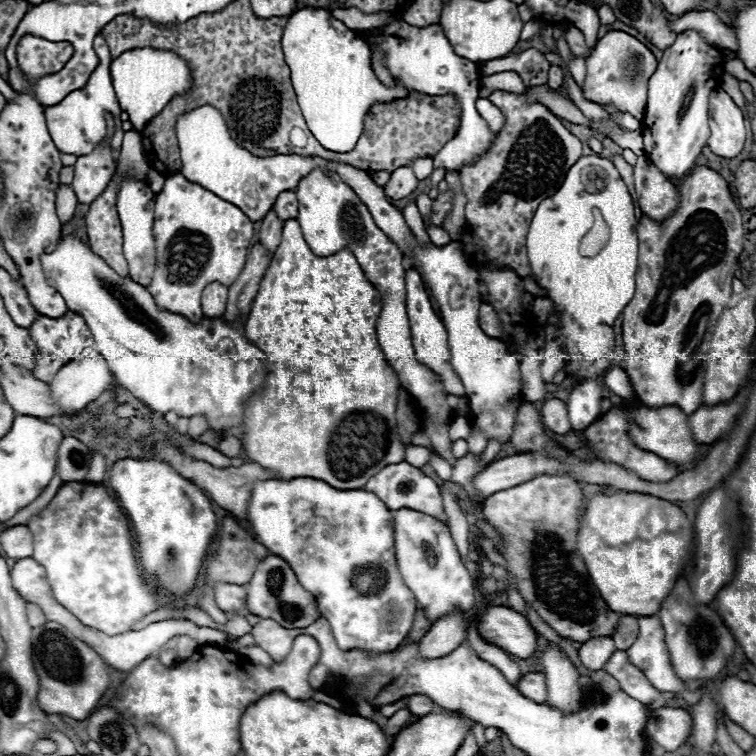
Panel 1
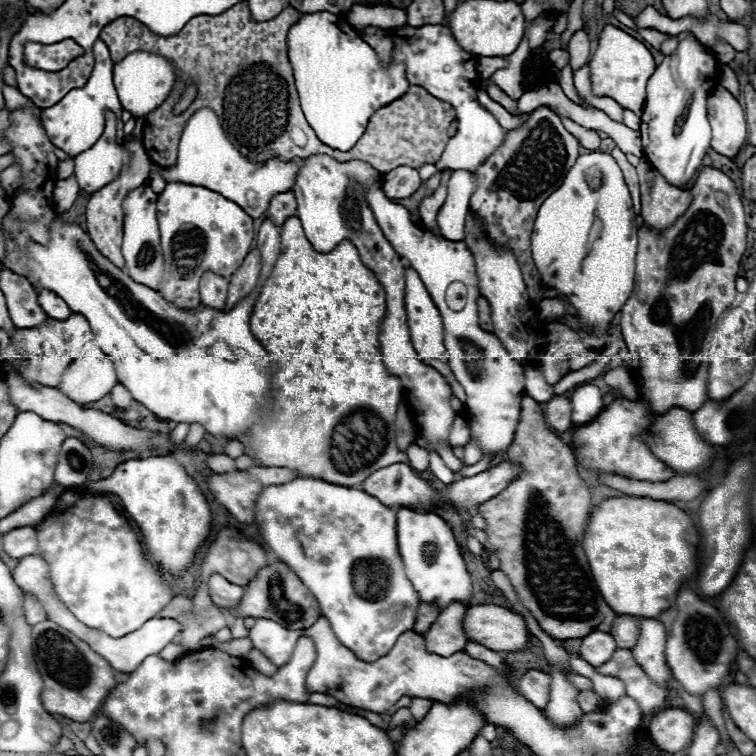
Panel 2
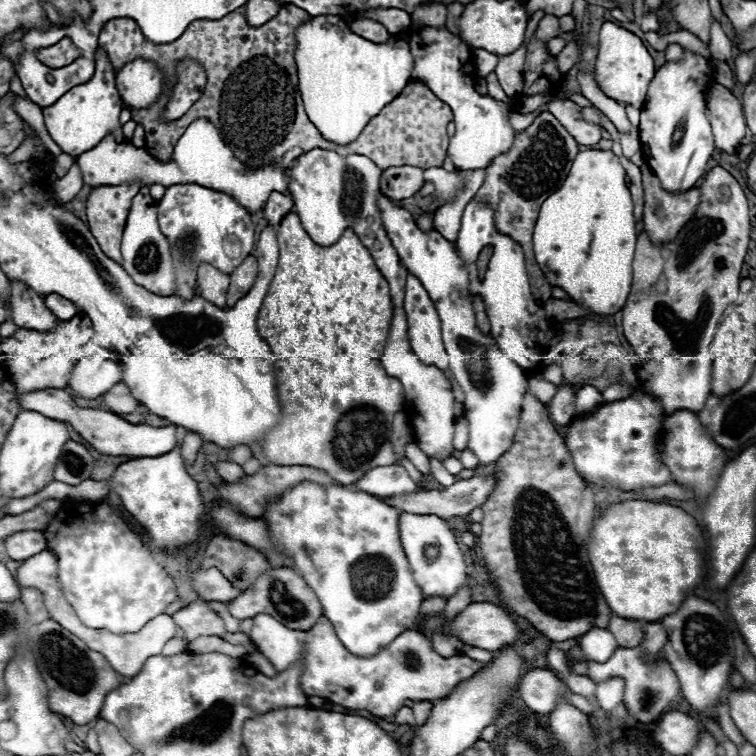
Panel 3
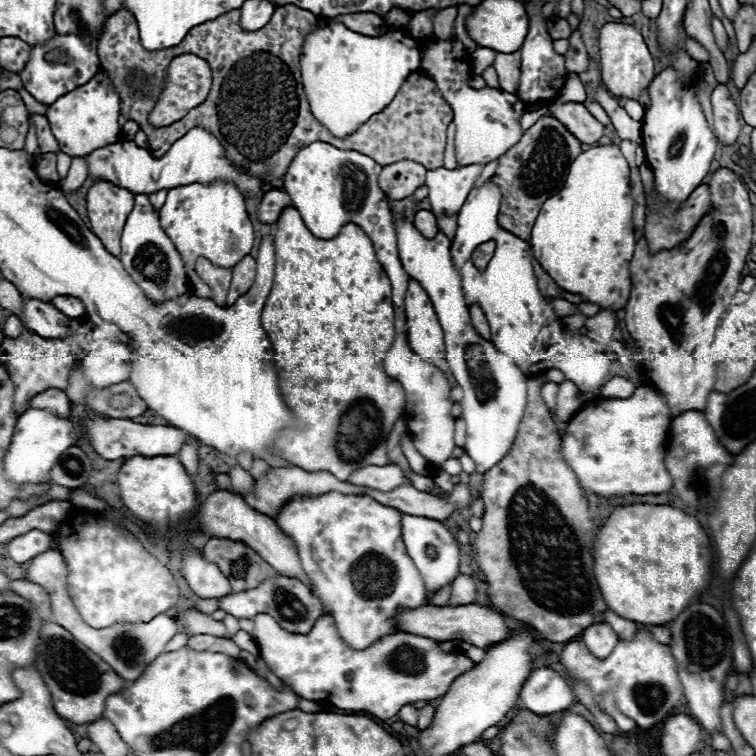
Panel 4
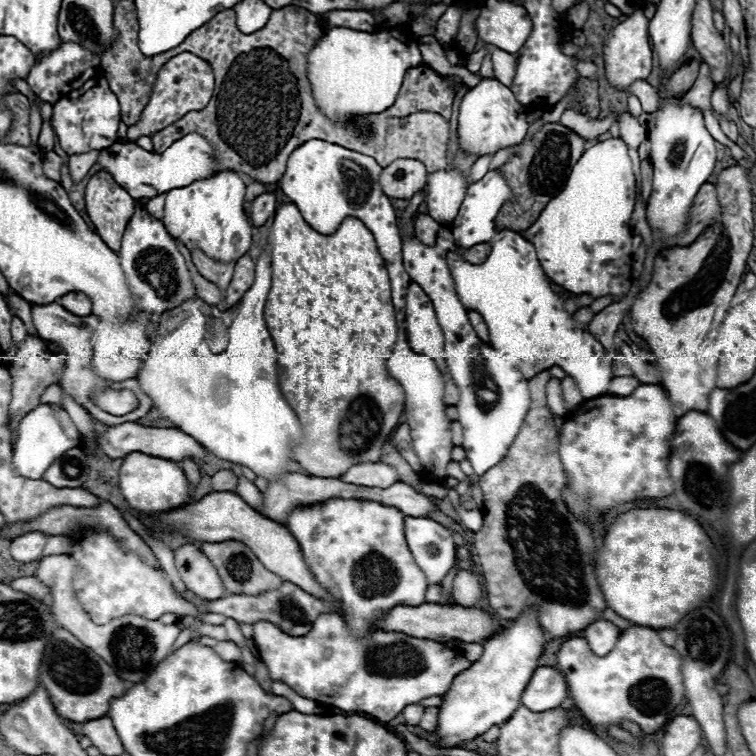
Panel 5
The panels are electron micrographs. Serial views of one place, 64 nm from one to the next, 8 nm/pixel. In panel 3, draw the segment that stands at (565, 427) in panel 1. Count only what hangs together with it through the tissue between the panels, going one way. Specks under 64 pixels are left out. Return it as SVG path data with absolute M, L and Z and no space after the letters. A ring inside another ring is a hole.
M562 384L558 386L558 394L556 398L548 404L548 412L550 418L556 426L566 426L572 422L574 414L576 414L576 404L574 404L574 396L576 396L576 388L572 384Z

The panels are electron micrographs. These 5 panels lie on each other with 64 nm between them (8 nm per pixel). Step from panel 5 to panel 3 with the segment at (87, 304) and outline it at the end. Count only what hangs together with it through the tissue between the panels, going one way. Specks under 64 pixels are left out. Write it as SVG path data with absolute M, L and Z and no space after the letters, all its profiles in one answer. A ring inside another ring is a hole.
M58 294L46 296L44 302L46 302L46 306L48 306L60 320L70 320L70 318L74 318L74 316L80 312L74 302L70 302L70 300L66 300L66 298L58 296Z

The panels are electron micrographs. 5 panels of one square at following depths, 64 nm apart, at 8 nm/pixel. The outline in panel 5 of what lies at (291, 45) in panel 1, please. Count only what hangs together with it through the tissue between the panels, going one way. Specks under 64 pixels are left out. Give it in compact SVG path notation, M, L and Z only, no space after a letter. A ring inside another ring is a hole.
M350 28L326 30L308 56L308 80L318 108L334 122L386 110L394 104L408 68L422 64L418 42L398 30L360 32Z

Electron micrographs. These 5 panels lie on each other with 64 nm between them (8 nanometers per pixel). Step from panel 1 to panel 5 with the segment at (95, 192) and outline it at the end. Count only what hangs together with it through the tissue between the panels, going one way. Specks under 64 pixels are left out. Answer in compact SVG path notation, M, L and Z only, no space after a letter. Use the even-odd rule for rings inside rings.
M186 134L184 138L176 140L170 148L166 148L162 154L152 154L136 146L134 142L116 142L100 150L98 164L100 168L108 170L124 190L130 190L130 196L136 200L166 194L168 190L192 184L196 178L210 178L212 174L216 174L212 162L212 146L206 142L206 138L200 138L200 134Z

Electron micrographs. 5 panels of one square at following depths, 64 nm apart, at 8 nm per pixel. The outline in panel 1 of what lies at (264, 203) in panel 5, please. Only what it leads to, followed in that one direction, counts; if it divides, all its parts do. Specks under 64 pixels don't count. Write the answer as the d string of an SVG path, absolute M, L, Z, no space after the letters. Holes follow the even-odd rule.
M294 190L282 192L282 194L276 198L272 210L276 212L276 216L278 216L280 220L296 218L296 216L298 216L298 200L296 200L296 192L294 192Z

